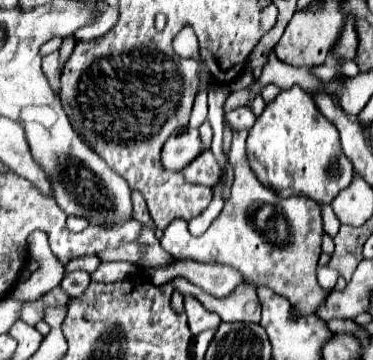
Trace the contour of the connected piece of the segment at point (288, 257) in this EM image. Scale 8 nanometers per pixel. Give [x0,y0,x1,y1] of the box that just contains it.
[160,131,328,317]

